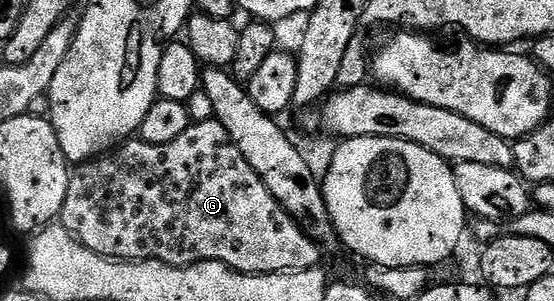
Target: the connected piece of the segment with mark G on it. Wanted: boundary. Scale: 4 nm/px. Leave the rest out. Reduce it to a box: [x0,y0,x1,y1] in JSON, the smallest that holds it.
[58,119,322,274]

